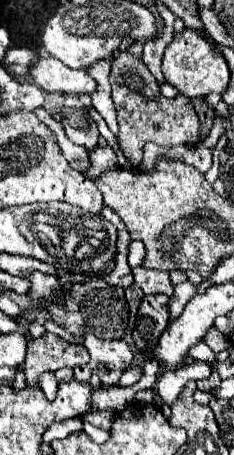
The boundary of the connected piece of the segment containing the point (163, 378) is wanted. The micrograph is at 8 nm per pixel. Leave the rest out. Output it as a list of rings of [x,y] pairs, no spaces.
[[[196,362],[194,366],[184,366],[176,371],[165,371],[158,374],[155,388],[165,404],[171,406],[178,398],[182,388],[189,380],[201,381],[210,378],[210,366],[204,362]]]

